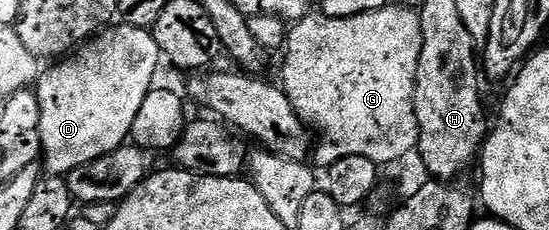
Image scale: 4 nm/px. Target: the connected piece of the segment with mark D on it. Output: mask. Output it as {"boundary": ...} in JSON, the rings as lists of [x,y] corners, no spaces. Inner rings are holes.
{"boundary":[[[122,24],[112,25],[83,43],[70,56],[56,61],[42,71],[37,79],[40,102],[40,144],[42,161],[47,161],[46,173],[51,176],[66,176],[73,168],[89,164],[130,139],[133,120],[141,109],[148,93],[153,89],[151,81],[155,69],[161,63],[159,45],[151,30],[142,30]]]}

